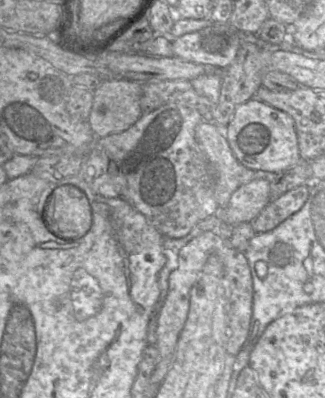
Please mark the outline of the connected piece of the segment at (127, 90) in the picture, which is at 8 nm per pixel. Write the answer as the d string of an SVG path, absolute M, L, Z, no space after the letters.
M103 79L93 91L93 105L88 123L97 136L120 133L143 115L142 83L126 79Z

